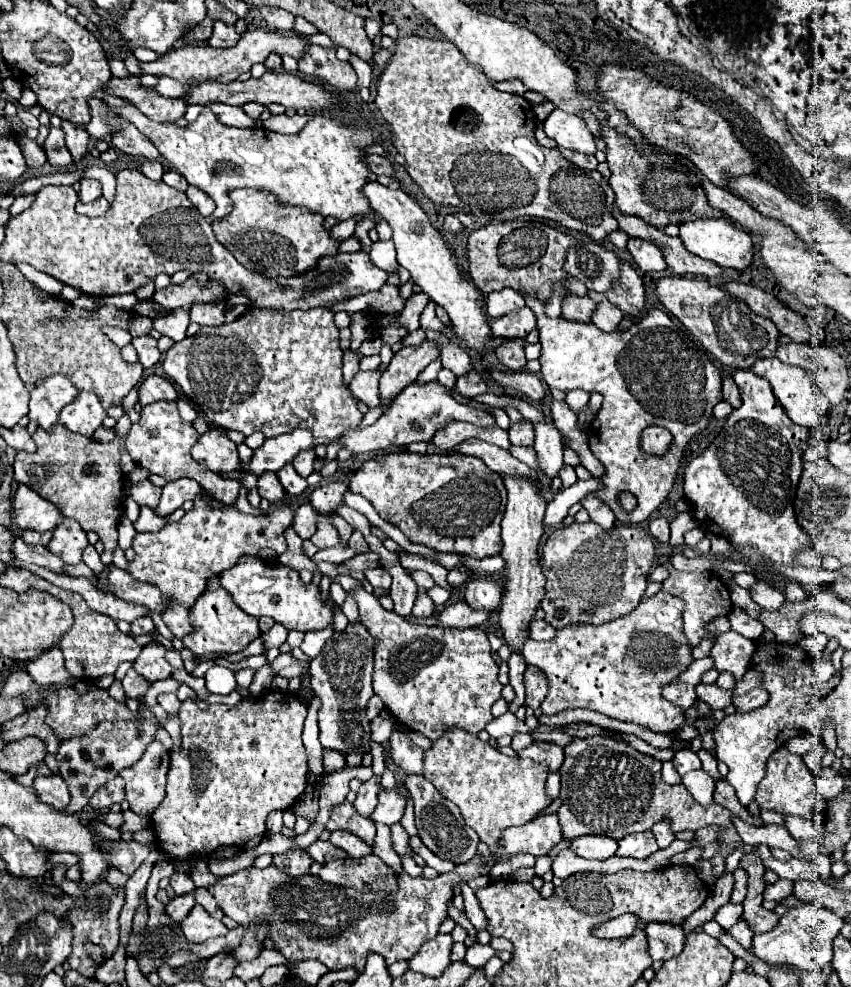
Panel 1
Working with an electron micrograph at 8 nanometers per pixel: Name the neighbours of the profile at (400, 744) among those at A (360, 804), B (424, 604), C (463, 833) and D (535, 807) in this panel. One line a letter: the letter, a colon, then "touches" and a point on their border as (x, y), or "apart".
A: apart
B: apart
C: touches (415, 774)
D: touches (423, 762)

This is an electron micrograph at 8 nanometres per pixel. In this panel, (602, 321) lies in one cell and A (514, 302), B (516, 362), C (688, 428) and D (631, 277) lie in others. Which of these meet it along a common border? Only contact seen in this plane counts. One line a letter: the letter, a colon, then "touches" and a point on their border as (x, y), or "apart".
A: apart
B: apart
C: touches (602, 329)
D: touches (612, 304)

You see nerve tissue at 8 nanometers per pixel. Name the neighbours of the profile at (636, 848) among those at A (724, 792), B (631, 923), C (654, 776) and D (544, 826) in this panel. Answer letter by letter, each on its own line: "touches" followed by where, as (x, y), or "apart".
A: apart
B: apart
C: touches (634, 832)
D: apart

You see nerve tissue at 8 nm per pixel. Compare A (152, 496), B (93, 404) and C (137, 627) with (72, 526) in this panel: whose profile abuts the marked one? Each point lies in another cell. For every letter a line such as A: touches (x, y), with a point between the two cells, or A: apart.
A: apart
B: apart
C: apart

